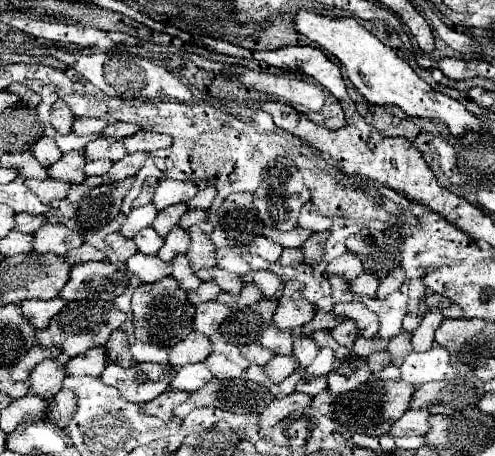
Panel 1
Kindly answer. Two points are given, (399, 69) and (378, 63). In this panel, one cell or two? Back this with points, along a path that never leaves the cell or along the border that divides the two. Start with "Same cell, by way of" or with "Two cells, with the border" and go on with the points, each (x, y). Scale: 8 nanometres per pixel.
Same cell, by way of (388, 66)

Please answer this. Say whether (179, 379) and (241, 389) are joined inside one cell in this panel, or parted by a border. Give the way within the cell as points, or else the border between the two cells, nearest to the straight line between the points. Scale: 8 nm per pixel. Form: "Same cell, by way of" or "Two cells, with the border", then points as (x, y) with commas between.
Two cells, with the border (190, 393), (196, 392), (197, 390), (199, 390), (199, 388), (205, 387), (209, 382), (211, 382), (211, 380), (214, 380), (215, 378)

